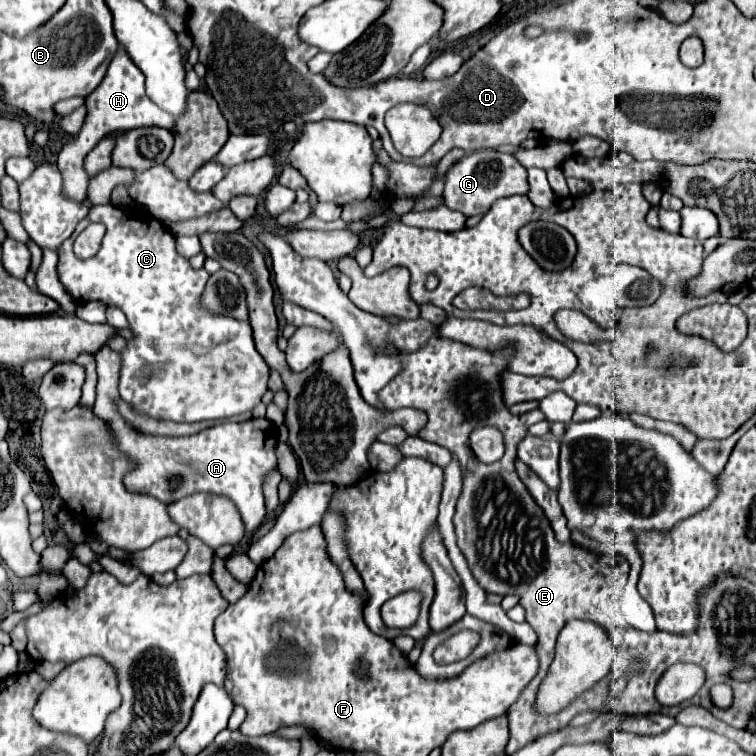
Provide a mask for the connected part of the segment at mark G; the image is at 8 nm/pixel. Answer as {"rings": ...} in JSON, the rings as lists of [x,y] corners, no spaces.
{"rings":[[[478,150],[466,154],[456,164],[452,164],[446,176],[444,200],[452,210],[460,210],[464,216],[486,214],[490,206],[504,196],[526,195],[528,193],[528,176],[526,168],[510,154],[500,154],[496,150]]]}

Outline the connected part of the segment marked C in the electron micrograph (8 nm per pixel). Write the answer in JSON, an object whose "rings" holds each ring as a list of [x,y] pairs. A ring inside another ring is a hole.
{"rings":[[[106,204],[106,206],[92,206],[88,216],[76,226],[74,234],[64,240],[64,244],[58,248],[58,280],[62,282],[62,286],[66,288],[66,292],[70,296],[74,296],[74,300],[78,302],[90,302],[90,300],[100,300],[108,306],[118,306],[128,322],[130,322],[130,328],[132,332],[136,334],[134,340],[128,342],[126,350],[120,352],[122,354],[122,372],[120,372],[120,398],[128,404],[132,404],[138,412],[142,414],[148,414],[148,416],[154,416],[154,418],[160,418],[160,420],[174,420],[174,422],[200,422],[200,420],[216,420],[216,418],[228,418],[228,416],[234,416],[234,414],[242,414],[242,412],[248,412],[252,410],[260,400],[262,396],[268,392],[268,378],[270,378],[270,368],[268,364],[264,362],[264,358],[258,354],[256,346],[254,346],[254,340],[252,340],[252,328],[248,322],[238,322],[238,320],[232,320],[232,318],[226,318],[226,316],[212,316],[208,312],[204,312],[200,306],[198,306],[198,300],[200,300],[200,292],[204,290],[204,284],[208,280],[208,272],[206,270],[194,270],[188,262],[188,258],[180,256],[174,248],[174,236],[162,226],[162,222],[158,222],[152,214],[148,214],[146,210],[138,210],[138,208],[118,208],[118,206],[112,206],[112,204]],[[92,222],[100,222],[106,226],[106,234],[104,234],[104,240],[102,240],[102,246],[98,250],[96,256],[92,258],[86,258],[86,260],[80,260],[74,256],[72,252],[72,244],[76,240],[76,236]]]}

